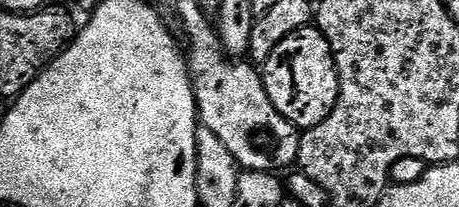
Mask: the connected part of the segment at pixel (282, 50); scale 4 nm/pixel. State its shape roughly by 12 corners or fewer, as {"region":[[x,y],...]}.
{"region":[[315,27],[282,39],[262,76],[301,131],[340,100],[332,48]]}

